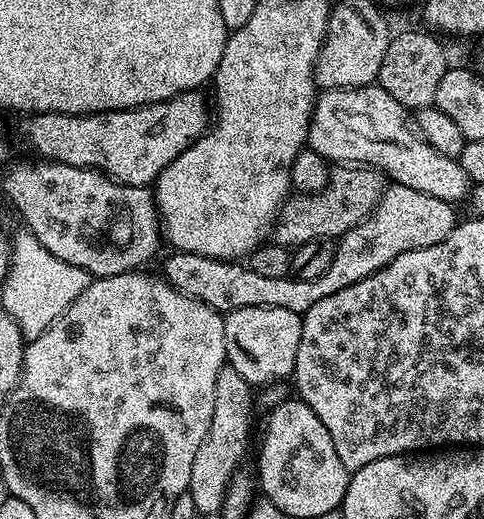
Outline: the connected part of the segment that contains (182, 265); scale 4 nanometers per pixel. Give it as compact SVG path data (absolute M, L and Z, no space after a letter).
M392 184L385 189L370 216L339 238L334 260L330 260L330 268L326 268L318 280L298 280L291 276L270 280L258 276L258 272L249 270L247 265L239 261L187 254L181 250L169 253L162 276L178 292L221 312L265 306L286 308L286 312L302 316L314 308L318 300L326 300L326 296L334 296L334 292L342 292L342 288L350 288L350 284L366 280L366 276L386 268L386 264L398 256L414 252L418 248L430 248L446 240L458 221L458 215L452 210L455 209L451 202L426 196L426 192L418 192L415 188Z

